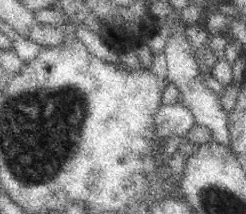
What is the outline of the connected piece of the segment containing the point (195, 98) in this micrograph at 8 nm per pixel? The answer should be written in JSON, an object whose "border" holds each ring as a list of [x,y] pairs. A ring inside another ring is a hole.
{"border":[[[178,31],[174,33],[167,42],[165,49],[165,58],[167,60],[167,77],[166,83],[172,83],[177,86],[177,90],[181,99],[185,103],[184,106],[192,113],[195,124],[198,127],[206,126],[210,128],[215,136],[215,142],[220,142],[224,146],[228,144],[228,129],[227,129],[227,113],[224,111],[220,99],[216,93],[212,93],[208,89],[202,87],[198,82],[201,74],[200,67],[194,63],[194,51],[190,49],[188,41],[186,41],[186,32]]]}

